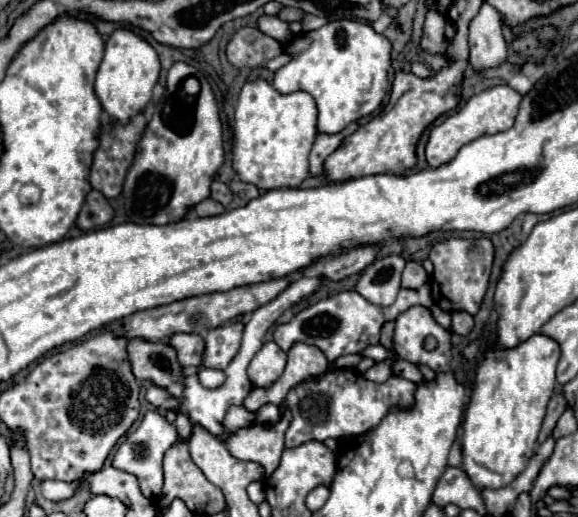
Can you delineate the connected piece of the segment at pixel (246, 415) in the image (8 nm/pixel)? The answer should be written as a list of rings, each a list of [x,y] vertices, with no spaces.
[[[231,407],[229,415],[225,415],[225,427],[229,427],[229,431],[237,431],[241,427],[251,425],[257,419],[257,413],[247,411],[245,407]]]

